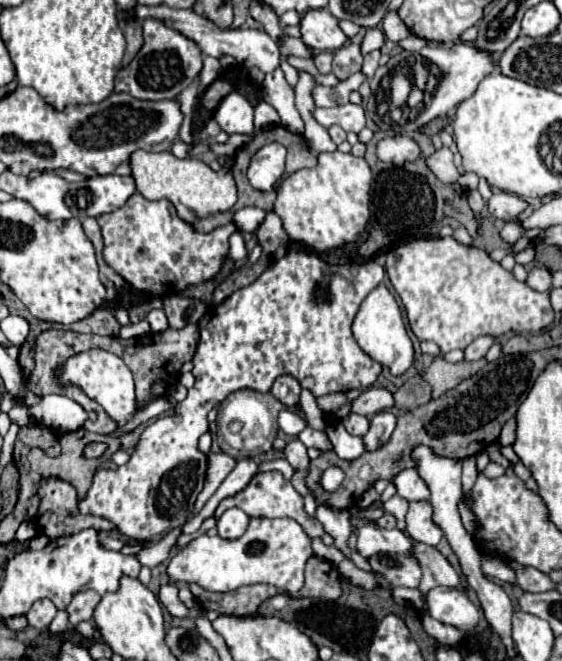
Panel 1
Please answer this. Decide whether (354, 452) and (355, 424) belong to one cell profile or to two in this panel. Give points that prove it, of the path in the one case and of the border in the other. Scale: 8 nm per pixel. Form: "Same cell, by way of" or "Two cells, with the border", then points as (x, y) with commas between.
Two cells, with the border (340, 422), (351, 435), (356, 435), (362, 438)

